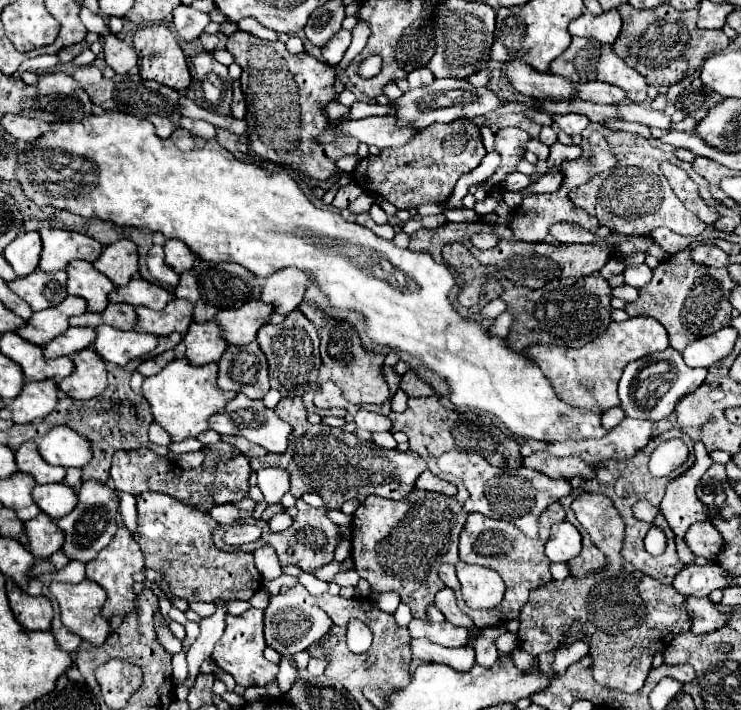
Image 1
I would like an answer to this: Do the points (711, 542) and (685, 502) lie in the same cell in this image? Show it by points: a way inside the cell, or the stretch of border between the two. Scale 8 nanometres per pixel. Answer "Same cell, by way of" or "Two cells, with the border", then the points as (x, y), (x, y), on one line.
Two cells, with the border (684, 539), (686, 532), (689, 530), (689, 527), (693, 525), (693, 523), (703, 521), (711, 522)

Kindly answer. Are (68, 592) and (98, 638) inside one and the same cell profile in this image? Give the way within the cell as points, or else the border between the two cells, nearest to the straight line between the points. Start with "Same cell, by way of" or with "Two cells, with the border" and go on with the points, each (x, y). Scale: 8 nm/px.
Same cell, by way of (82, 617)

